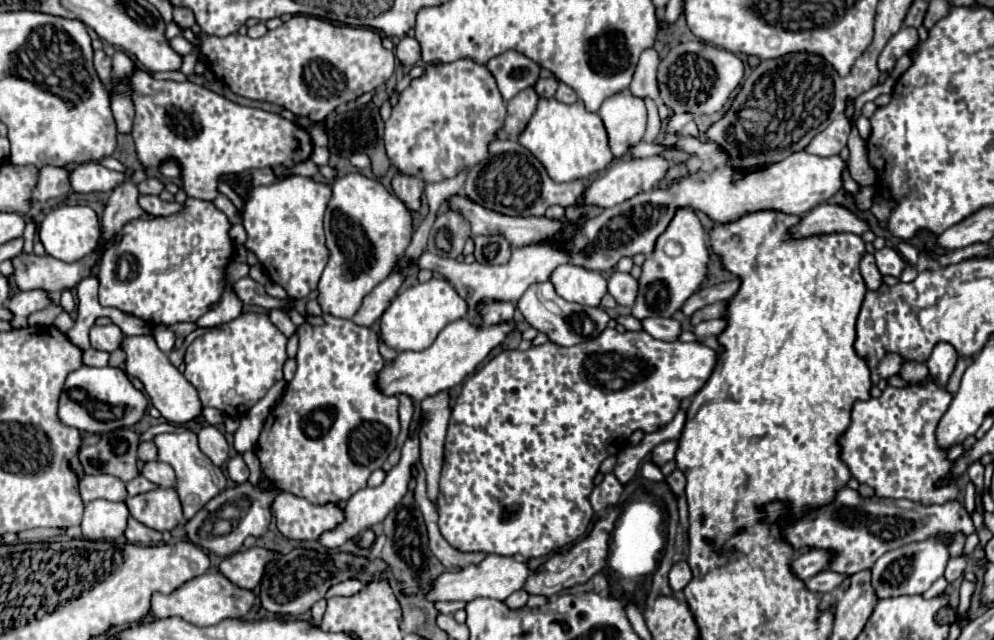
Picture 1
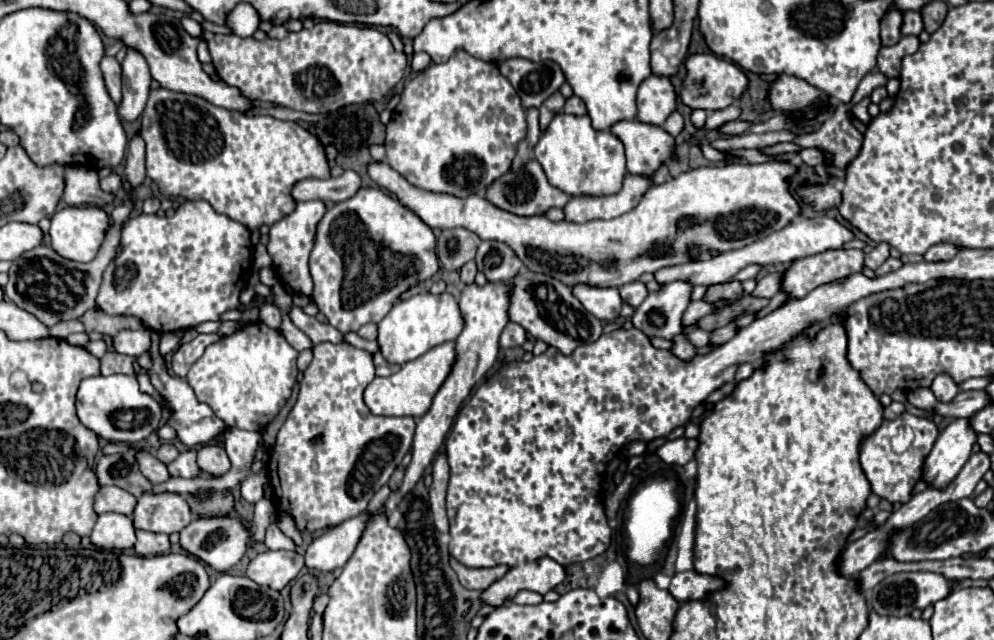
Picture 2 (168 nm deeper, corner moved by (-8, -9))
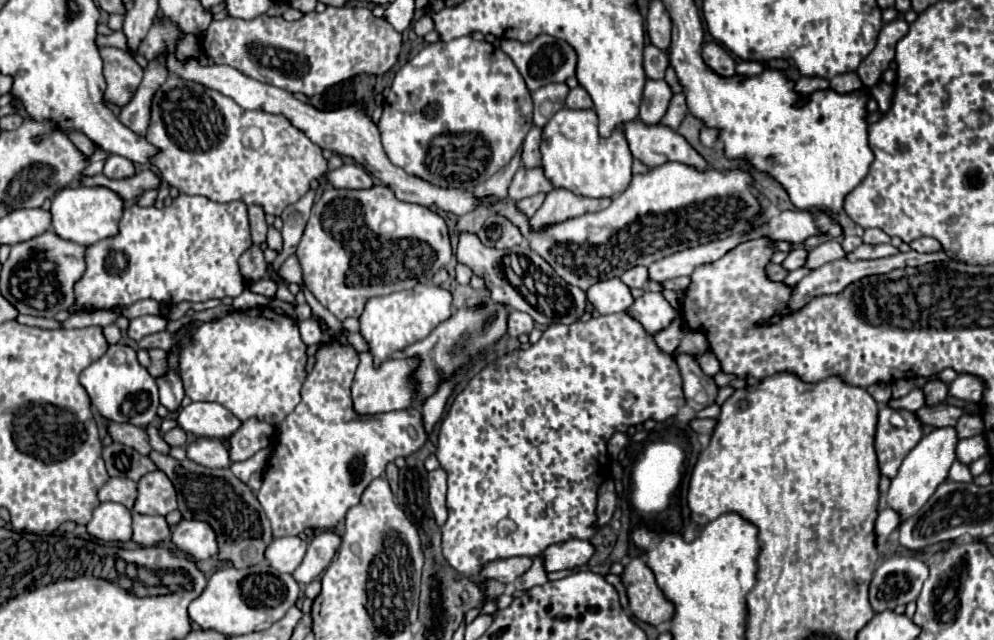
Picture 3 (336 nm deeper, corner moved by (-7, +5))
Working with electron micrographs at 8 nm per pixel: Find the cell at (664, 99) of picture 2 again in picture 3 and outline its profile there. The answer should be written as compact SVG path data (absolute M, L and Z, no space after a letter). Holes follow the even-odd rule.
M646 80L638 118L646 124L658 124L668 110L674 92L664 80Z

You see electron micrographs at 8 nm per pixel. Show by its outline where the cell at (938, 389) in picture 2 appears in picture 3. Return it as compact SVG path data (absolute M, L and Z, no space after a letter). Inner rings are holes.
M936 378L936 380L930 380L930 382L926 382L926 386L924 386L924 394L926 394L928 406L940 404L940 402L944 402L946 396L948 396L948 384L942 382L942 380L938 380L938 378Z

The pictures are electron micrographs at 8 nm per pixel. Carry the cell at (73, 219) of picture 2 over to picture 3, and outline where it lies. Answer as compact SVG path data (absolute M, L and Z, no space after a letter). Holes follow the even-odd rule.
M76 186L60 190L52 200L52 230L62 238L82 246L92 246L102 238L114 236L118 232L118 220L122 216L122 198L108 188L100 186Z

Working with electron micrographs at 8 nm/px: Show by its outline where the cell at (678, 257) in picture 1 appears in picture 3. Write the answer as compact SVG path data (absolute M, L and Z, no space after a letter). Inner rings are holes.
M644 292L640 298L634 300L630 310L626 310L632 318L636 318L648 334L654 334L662 328L666 328L678 314L668 304L662 292Z

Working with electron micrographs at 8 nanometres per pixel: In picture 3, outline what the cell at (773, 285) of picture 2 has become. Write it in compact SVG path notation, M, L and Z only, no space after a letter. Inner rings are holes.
M794 246L794 248L788 252L786 260L782 262L782 268L788 270L788 272L792 272L792 270L796 270L796 268L802 268L802 266L804 266L804 260L806 260L806 254L808 254L808 252L806 252L802 246Z

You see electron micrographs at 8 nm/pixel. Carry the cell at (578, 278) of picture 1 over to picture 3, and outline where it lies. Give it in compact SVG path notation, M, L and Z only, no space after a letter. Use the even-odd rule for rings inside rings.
M612 278L606 282L596 282L586 290L590 304L600 312L600 314L614 314L614 312L624 312L630 308L634 298L630 296L630 288L620 280Z

